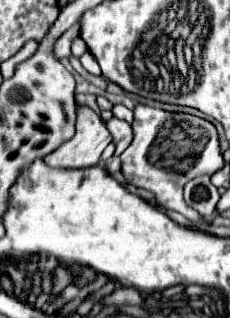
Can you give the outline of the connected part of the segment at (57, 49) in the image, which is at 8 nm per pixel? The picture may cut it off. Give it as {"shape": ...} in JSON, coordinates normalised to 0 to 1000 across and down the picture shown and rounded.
{"shape":[[[339,72],[313,79],[313,85],[235,135],[226,167],[235,167],[235,179],[243,179],[252,192],[278,186],[278,179],[304,179],[304,129],[313,129],[313,110],[339,110]]]}

